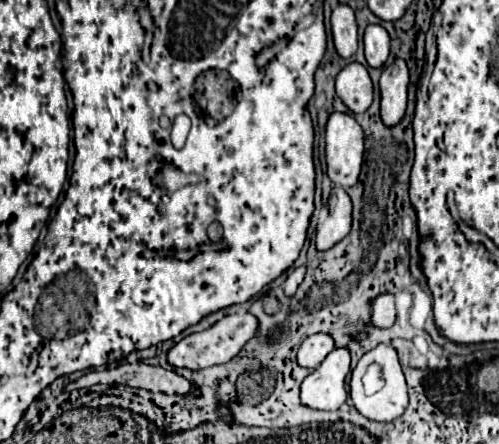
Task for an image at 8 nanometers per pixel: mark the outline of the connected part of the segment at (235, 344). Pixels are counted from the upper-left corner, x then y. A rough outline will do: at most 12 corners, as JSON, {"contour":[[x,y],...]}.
{"contour":[[249,312],[185,336],[167,352],[177,368],[225,364],[255,334]]}

